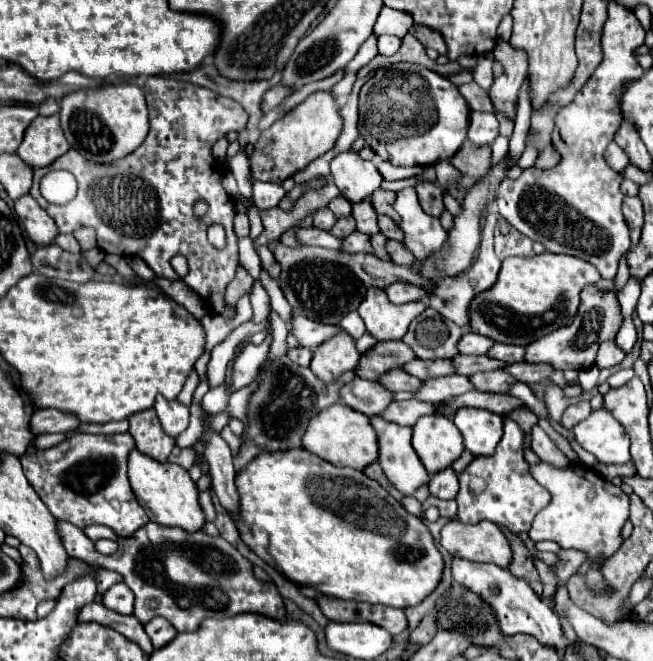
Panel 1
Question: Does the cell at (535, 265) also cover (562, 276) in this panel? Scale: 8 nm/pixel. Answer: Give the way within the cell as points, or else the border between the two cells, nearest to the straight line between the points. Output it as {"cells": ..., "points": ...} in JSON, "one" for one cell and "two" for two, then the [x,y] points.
{"cells":"one","points":[[549,271]]}

